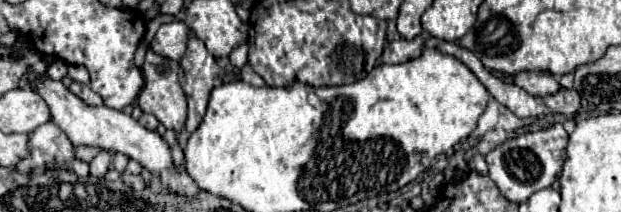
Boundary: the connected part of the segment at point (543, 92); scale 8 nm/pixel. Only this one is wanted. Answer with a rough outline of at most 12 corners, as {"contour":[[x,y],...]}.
{"contour":[[522,71],[514,83],[532,97],[546,97],[560,89],[548,71]]}

